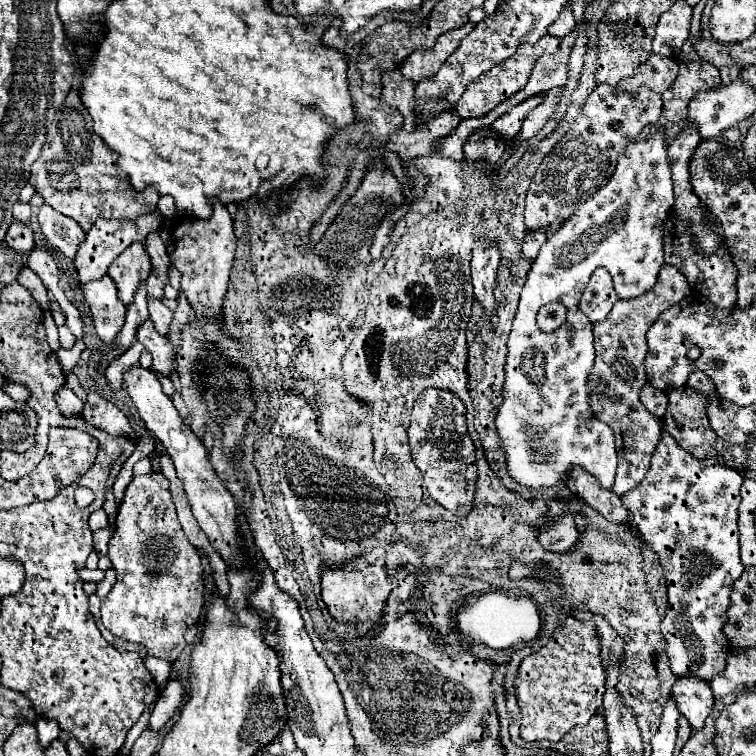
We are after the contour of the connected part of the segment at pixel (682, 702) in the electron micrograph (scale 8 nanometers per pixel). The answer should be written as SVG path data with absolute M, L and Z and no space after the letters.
M696 676L678 678L672 686L672 698L682 716L688 718L694 730L704 726L706 716L712 712L712 692L710 684Z

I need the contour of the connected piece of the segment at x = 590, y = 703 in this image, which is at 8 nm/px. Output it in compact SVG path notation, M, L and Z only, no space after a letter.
M568 616L562 626L552 632L552 638L536 654L520 662L514 678L516 700L522 712L520 736L524 740L560 740L570 728L584 726L602 706L604 668L600 664L600 646L596 626L584 624Z

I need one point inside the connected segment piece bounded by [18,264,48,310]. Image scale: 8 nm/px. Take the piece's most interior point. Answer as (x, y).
(26, 277)

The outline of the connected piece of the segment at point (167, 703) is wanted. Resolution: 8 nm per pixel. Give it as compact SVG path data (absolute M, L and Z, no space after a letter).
M176 680L168 682L168 686L160 692L160 696L156 700L156 706L150 714L150 720L148 720L146 728L148 730L160 730L172 718L172 714L176 712L184 692L186 692L186 688L184 688L182 682L176 682Z

